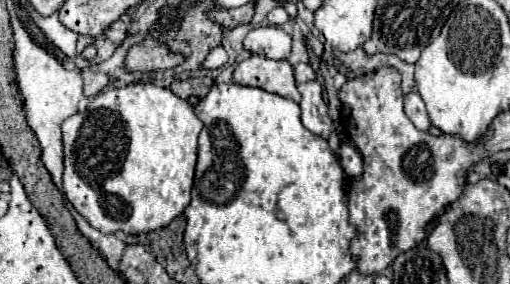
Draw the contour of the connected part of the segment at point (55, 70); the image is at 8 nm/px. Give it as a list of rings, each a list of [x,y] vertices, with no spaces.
[[[22,27],[22,37],[18,37],[18,53],[16,53],[16,81],[20,87],[20,95],[24,99],[26,121],[36,133],[42,147],[42,161],[50,171],[56,187],[62,187],[62,171],[64,171],[64,147],[62,147],[62,131],[60,125],[78,113],[78,101],[84,97],[82,93],[82,77],[76,71],[75,63],[66,57],[58,61],[44,47],[36,45],[28,31]]]

